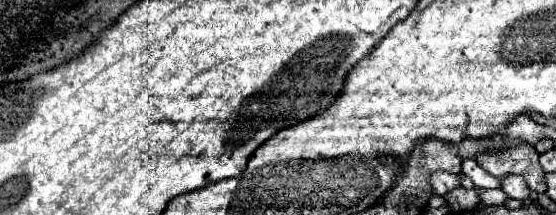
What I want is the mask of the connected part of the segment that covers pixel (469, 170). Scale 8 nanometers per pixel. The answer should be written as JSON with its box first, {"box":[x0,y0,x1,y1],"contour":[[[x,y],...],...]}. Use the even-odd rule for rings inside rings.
{"box":[463,159,501,189],"contour":[[[467,159],[467,161],[463,161],[463,173],[475,183],[475,187],[485,187],[485,189],[501,189],[501,179],[495,179],[495,177],[491,177],[489,173],[485,173],[479,165],[477,165],[477,161],[473,161],[473,159]]]}

